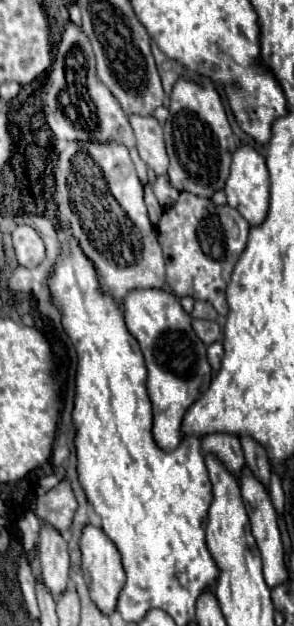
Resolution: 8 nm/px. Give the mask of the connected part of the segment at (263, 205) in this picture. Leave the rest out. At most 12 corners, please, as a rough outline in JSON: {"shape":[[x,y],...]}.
{"shape":[[233,153],[225,195],[251,227],[267,217],[265,159]]}

